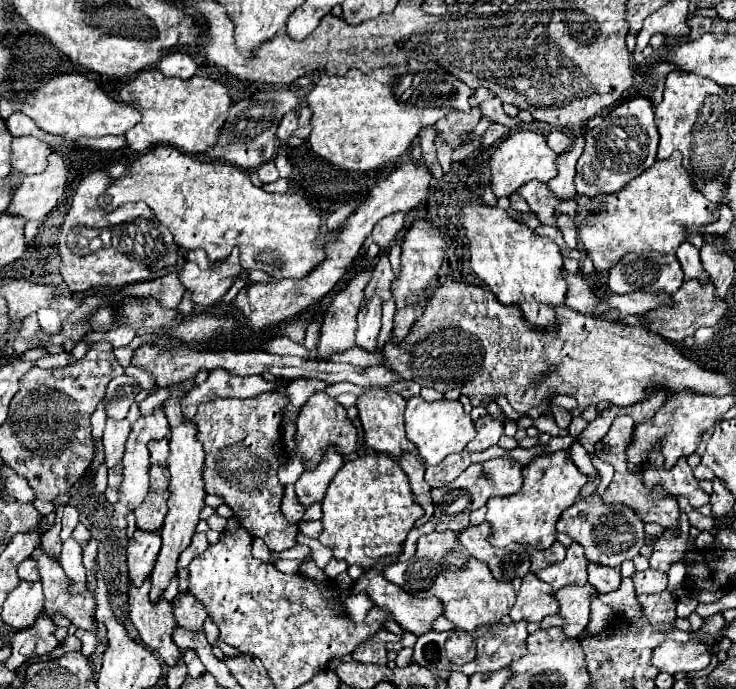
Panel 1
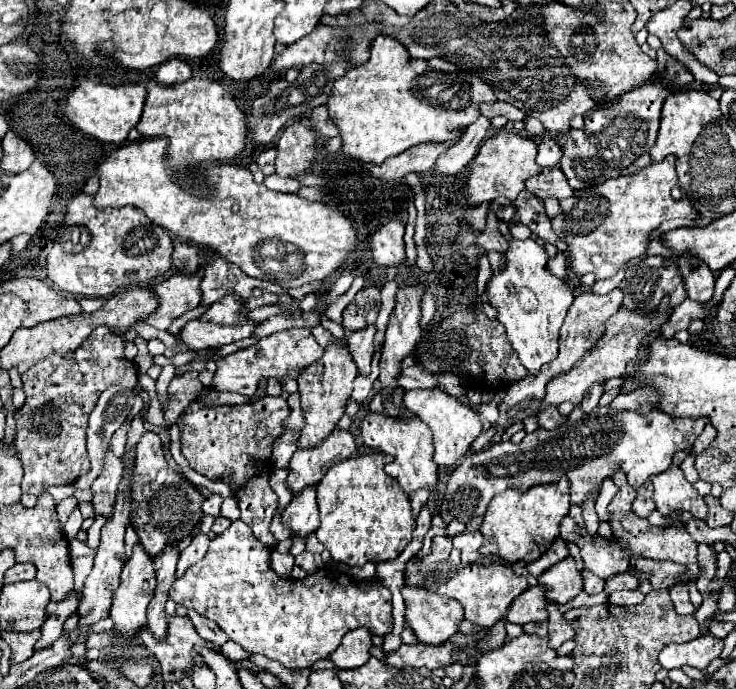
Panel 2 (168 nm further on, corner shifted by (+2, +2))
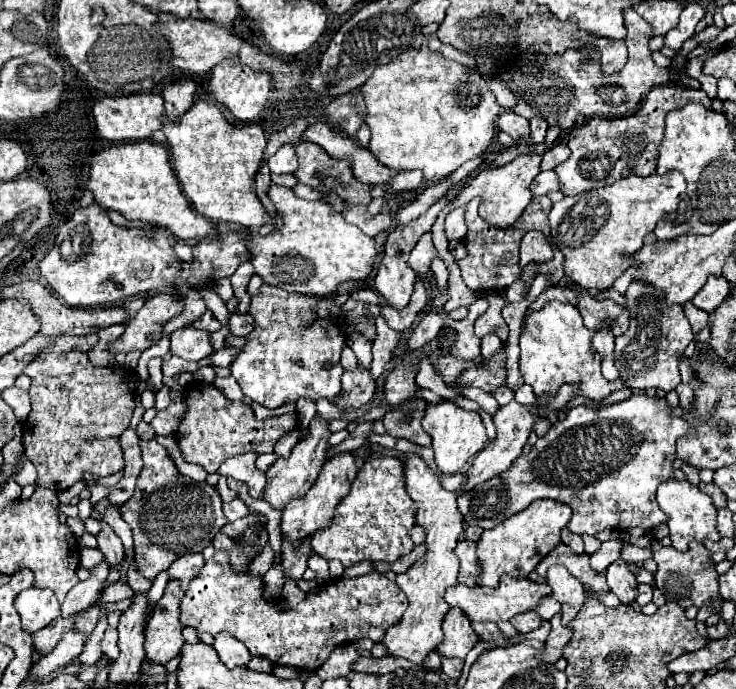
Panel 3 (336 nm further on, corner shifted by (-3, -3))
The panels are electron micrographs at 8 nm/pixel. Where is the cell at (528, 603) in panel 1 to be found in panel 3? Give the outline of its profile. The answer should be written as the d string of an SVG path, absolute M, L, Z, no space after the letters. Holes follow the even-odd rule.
M528 611L528 613L522 613L522 615L516 615L512 621L510 621L520 633L530 633L534 629L538 629L542 625L542 619L534 613L534 611Z

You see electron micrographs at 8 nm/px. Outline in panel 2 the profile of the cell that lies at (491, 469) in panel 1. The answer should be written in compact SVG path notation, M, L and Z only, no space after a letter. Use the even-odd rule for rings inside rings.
M575 406L575 410L567 416L567 422L557 426L555 430L539 428L533 434L527 434L521 444L501 442L501 444L495 444L483 452L469 454L449 476L447 490L445 490L445 496L441 500L441 516L445 518L445 522L459 520L459 522L467 524L471 518L483 516L487 512L491 498L505 492L507 488L525 492L537 484L559 482L563 476L571 484L571 504L581 508L587 500L587 494L593 494L593 500L597 500L603 480L605 478L613 480L613 476L619 468L627 474L629 484L637 492L637 498L631 504L633 514L637 514L639 518L647 518L655 510L653 498L651 498L653 486L649 484L651 476L665 472L671 466L671 458L675 452L691 448L695 438L703 432L705 424L707 424L707 418L667 418L667 414L659 408L653 408L641 416L639 410L615 410L611 406L595 406L591 414L585 414L579 406Z

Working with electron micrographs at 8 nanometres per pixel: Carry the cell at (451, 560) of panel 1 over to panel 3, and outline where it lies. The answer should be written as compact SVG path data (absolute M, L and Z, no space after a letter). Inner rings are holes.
M502 575L498 587L480 587L480 585L466 587L466 585L456 583L454 587L450 587L446 603L450 607L460 607L470 617L470 621L498 623L498 621L510 621L514 615L534 609L538 605L538 601L548 593L550 593L548 585L540 585L540 583L534 583L530 579L516 579L516 577Z

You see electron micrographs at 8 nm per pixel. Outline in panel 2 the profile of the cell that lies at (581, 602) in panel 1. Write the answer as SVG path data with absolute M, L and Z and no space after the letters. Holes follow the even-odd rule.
M555 602L547 604L547 612L549 612L549 648L557 650L563 642L573 640L575 630L565 622L565 618L559 612Z

